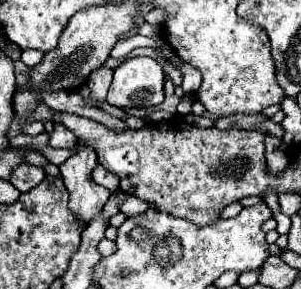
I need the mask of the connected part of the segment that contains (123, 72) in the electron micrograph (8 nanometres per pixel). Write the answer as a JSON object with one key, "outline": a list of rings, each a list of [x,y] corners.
{"outline":[[[131,57],[115,69],[107,103],[115,107],[155,107],[165,99],[165,73],[151,57]]]}

